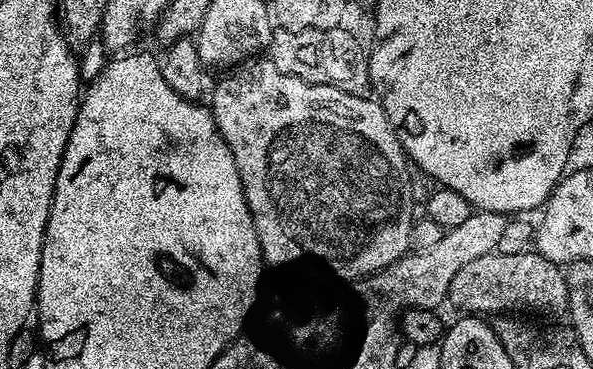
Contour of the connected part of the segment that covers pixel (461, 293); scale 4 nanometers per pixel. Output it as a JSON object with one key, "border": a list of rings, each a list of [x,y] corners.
{"border":[[[534,249],[517,254],[493,251],[484,257],[476,257],[476,261],[464,265],[464,269],[452,277],[448,303],[459,307],[462,310],[459,312],[473,313],[478,317],[490,317],[495,313],[526,313],[522,311],[565,316],[570,302],[566,284],[568,275],[562,271],[565,270],[559,264],[548,261],[548,257]]]}

